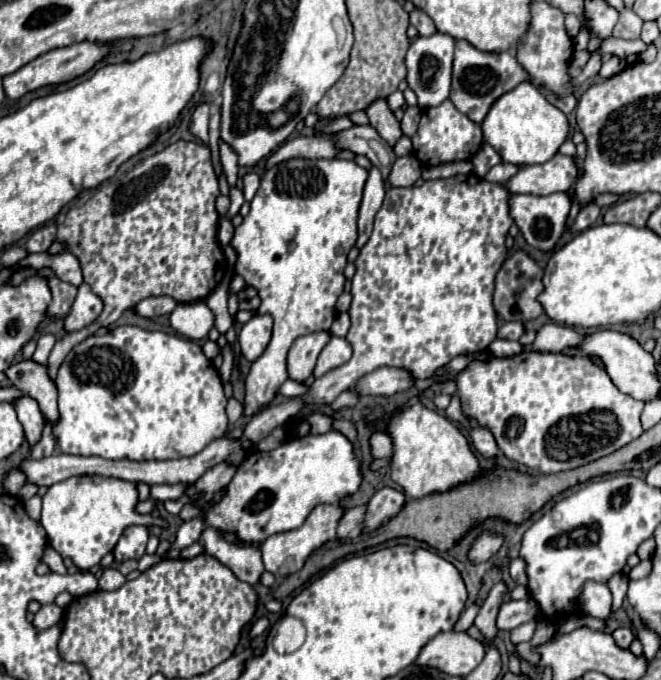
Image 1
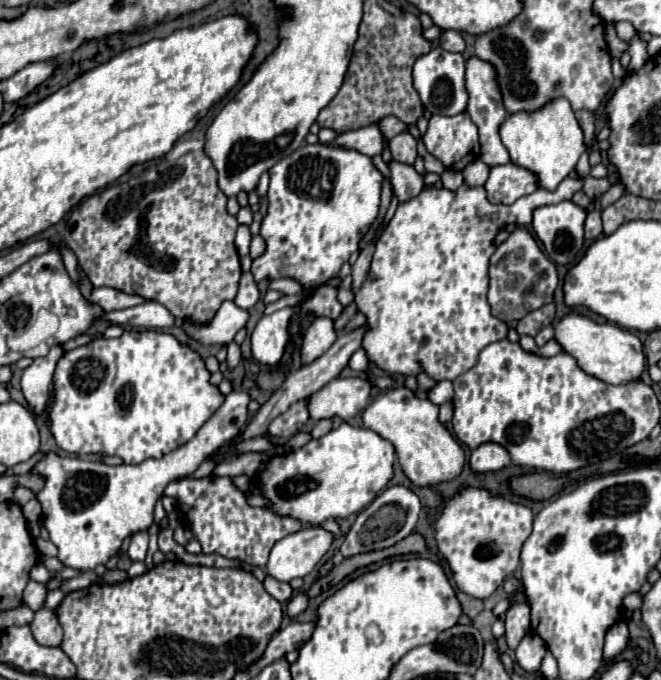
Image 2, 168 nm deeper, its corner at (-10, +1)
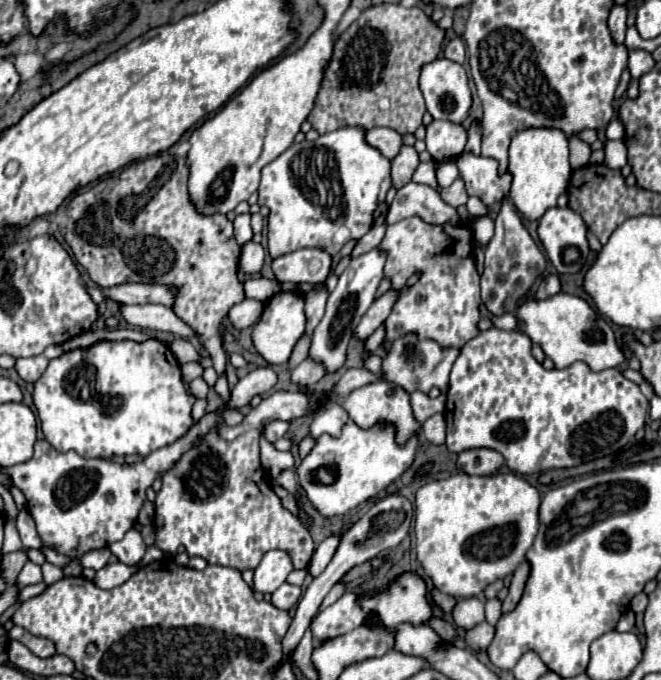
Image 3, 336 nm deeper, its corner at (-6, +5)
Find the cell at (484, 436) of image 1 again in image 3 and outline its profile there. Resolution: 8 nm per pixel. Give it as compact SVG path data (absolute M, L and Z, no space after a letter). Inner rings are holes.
M468 449L458 455L456 467L468 475L492 475L502 467L504 459L494 449Z

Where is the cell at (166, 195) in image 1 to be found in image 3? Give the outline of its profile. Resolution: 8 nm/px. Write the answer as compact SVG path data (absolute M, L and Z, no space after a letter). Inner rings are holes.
M168 151L136 161L110 175L120 177L118 185L114 183L116 179L108 183L110 193L94 187L74 195L74 199L68 203L68 219L60 225L60 231L70 245L76 261L102 289L120 283L158 283L174 287L176 297L172 311L196 331L200 343L212 357L216 373L220 375L226 369L226 353L222 349L222 337L218 329L224 323L228 309L244 299L244 289L238 279L240 245L226 215L198 215L198 209L194 207L194 203L190 203L188 175L190 171L186 167L186 159L174 157Z

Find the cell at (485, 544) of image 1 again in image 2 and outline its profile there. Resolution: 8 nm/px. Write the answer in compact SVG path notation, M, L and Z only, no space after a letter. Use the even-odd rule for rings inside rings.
M462 487L452 497L446 497L438 519L434 521L434 527L436 527L438 551L442 553L452 571L454 585L470 597L478 599L490 597L496 591L496 587L500 587L516 571L520 563L520 549L532 531L532 519L534 515L530 507L504 499L502 495L492 495L488 489Z

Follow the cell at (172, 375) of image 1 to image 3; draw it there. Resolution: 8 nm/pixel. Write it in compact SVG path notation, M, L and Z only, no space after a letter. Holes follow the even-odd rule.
M146 339L142 343L98 341L92 347L68 351L50 361L44 375L34 383L32 397L46 441L60 453L72 449L80 457L148 455L180 439L194 423L192 405L196 397L184 389L182 373L172 351L158 339Z

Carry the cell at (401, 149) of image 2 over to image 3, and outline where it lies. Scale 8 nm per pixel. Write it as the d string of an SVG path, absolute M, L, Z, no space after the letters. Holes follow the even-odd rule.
M404 145L400 149L400 153L392 159L392 181L396 187L402 187L404 183L408 183L412 179L414 169L418 167L419 154L416 153L414 147Z

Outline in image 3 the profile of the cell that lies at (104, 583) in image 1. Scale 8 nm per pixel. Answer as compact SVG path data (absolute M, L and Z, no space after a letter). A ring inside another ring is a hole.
M96 549L96 551L90 551L90 553L86 553L84 557L80 557L80 563L82 563L82 567L102 569L102 567L108 563L110 557L112 557L110 549Z

